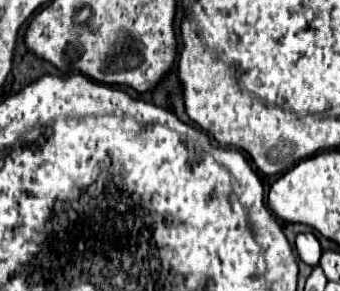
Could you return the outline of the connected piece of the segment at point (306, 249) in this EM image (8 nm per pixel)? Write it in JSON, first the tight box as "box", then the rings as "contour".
{"box":[296,232,322,266],"contour":[[[306,232],[306,234],[296,236],[296,252],[302,262],[306,262],[308,266],[316,266],[320,260],[322,248],[320,248],[320,242],[316,240],[316,236],[312,232]]]}

